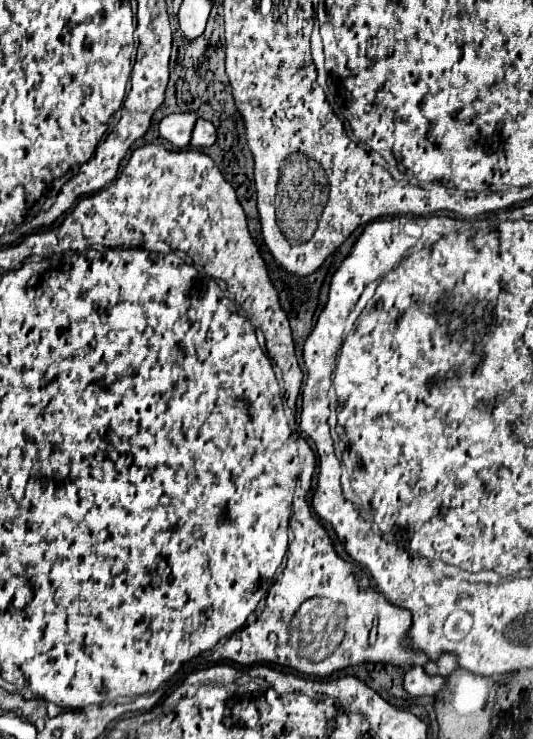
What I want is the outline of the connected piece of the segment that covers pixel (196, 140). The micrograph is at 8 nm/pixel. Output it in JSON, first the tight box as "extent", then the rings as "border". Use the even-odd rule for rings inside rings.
{"extent":[189,118,217,148],"border":[[[199,118],[197,124],[195,124],[195,128],[193,128],[191,144],[189,146],[193,146],[193,148],[205,148],[205,146],[211,146],[215,142],[215,138],[217,138],[215,126],[211,122]]]}

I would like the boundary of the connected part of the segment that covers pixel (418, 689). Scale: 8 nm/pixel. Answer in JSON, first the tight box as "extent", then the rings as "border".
{"extent":[403,666,445,696],"border":[[[415,666],[405,674],[403,686],[411,696],[435,696],[445,690],[445,684],[445,678],[429,676],[421,666]]]}

